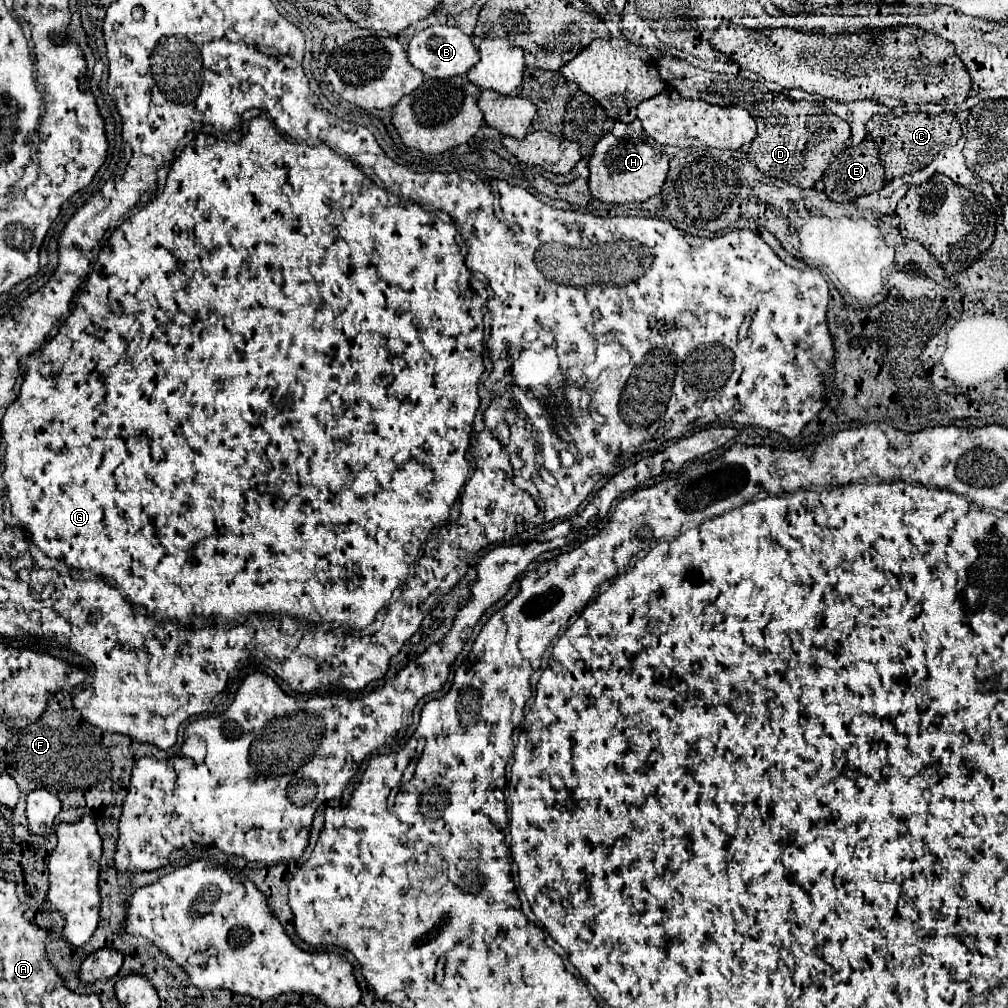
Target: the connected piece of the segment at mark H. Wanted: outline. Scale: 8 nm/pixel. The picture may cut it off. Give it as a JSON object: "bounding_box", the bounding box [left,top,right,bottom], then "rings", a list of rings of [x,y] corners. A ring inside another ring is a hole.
{"bounding_box":[589,134,669,204],"rings":[[[605,134],[593,150],[589,172],[589,190],[593,198],[617,204],[645,202],[661,192],[669,172],[669,156],[653,150],[645,140],[615,138],[613,134]]]}

